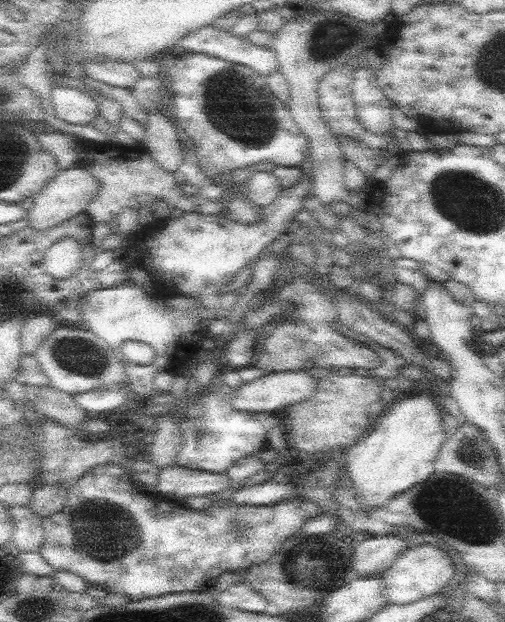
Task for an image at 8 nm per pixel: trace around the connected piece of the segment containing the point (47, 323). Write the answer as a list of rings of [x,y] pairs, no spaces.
[[[37,312],[30,316],[20,329],[20,342],[22,342],[21,358],[26,354],[34,356],[40,344],[48,338],[59,326],[52,314]]]

